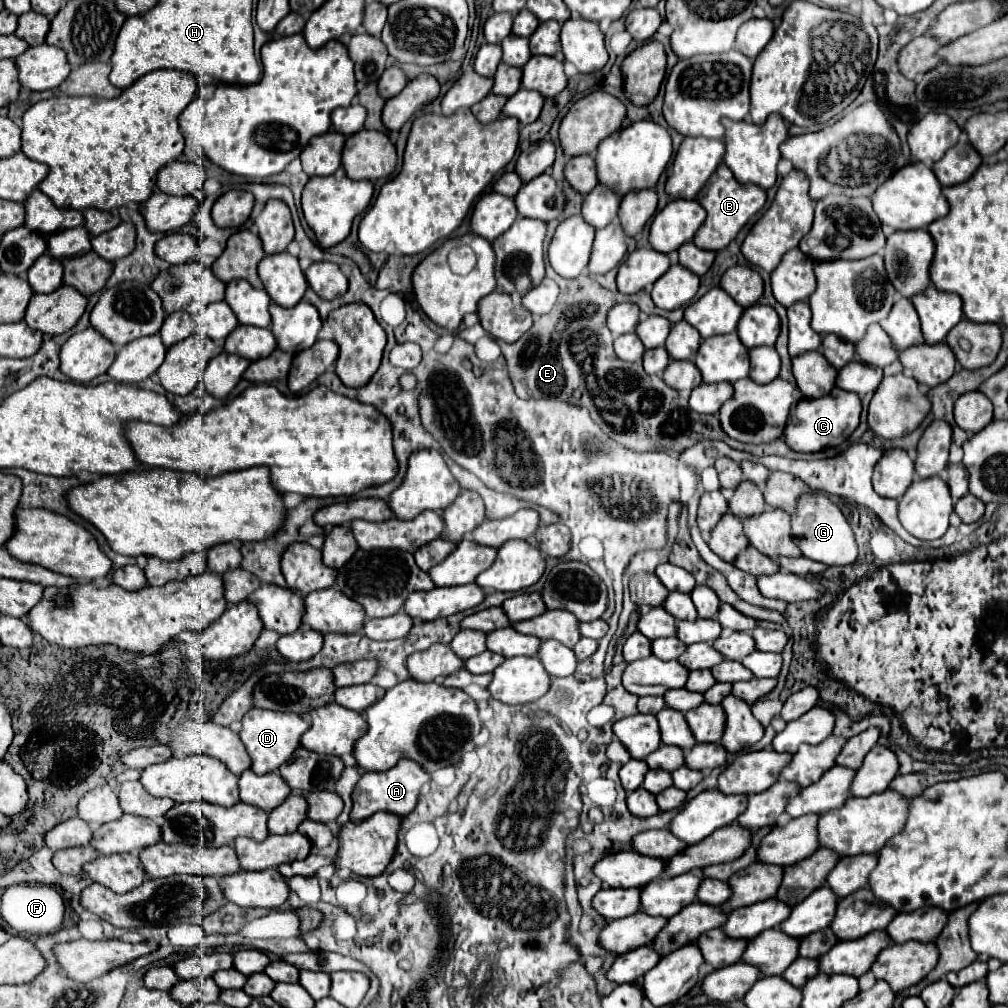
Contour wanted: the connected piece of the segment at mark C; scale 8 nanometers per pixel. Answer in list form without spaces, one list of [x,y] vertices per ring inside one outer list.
[[[834,387],[834,391],[822,399],[800,399],[794,405],[788,425],[784,429],[786,443],[790,445],[792,451],[800,453],[818,453],[824,447],[836,447],[844,443],[858,427],[860,411],[862,411],[860,397],[850,391],[840,391],[838,387]]]

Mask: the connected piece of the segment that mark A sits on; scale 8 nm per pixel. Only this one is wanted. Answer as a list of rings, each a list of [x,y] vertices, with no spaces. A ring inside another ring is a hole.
[[[400,759],[400,763],[396,763],[396,767],[392,767],[390,771],[384,771],[384,773],[364,773],[352,791],[350,821],[354,821],[354,823],[364,821],[378,811],[406,817],[418,803],[420,787],[428,781],[430,781],[430,775],[422,767],[418,767],[412,759]]]

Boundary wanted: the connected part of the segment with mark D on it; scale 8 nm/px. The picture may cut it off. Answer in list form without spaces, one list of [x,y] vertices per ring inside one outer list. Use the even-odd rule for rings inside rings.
[[[250,709],[242,717],[242,731],[240,739],[252,759],[250,769],[256,775],[270,773],[278,769],[282,763],[286,763],[296,747],[300,745],[300,735],[308,729],[308,721],[296,713],[282,713],[282,711],[266,711],[266,709]]]

